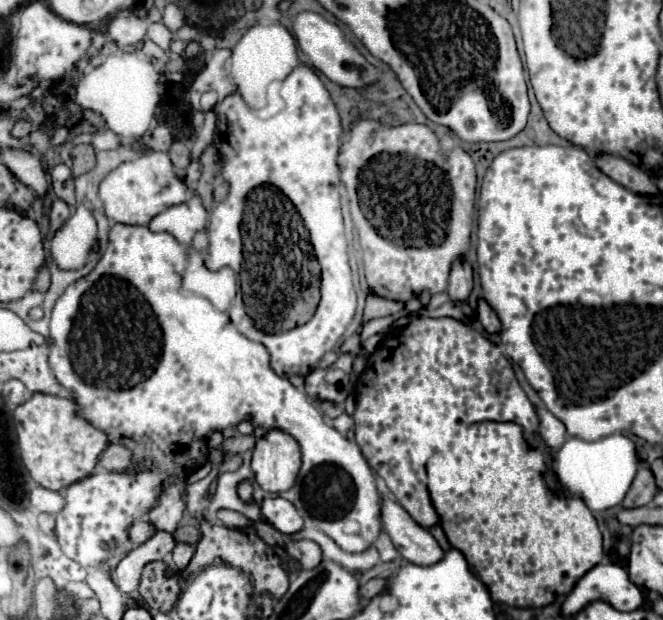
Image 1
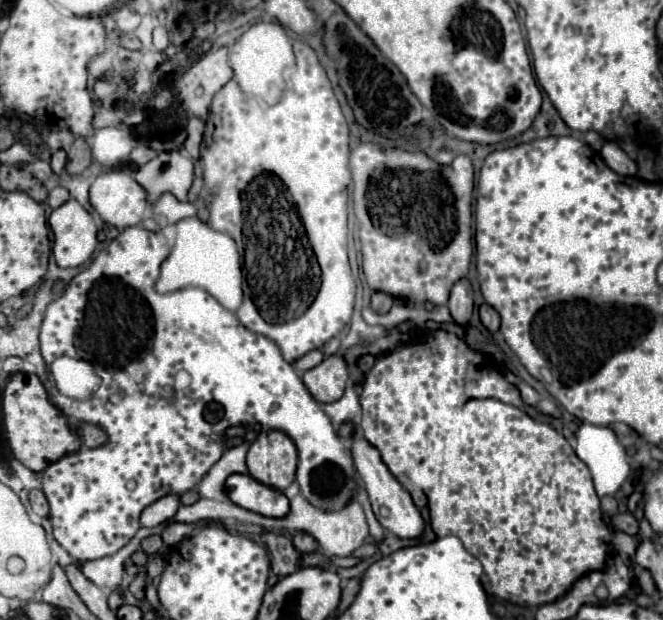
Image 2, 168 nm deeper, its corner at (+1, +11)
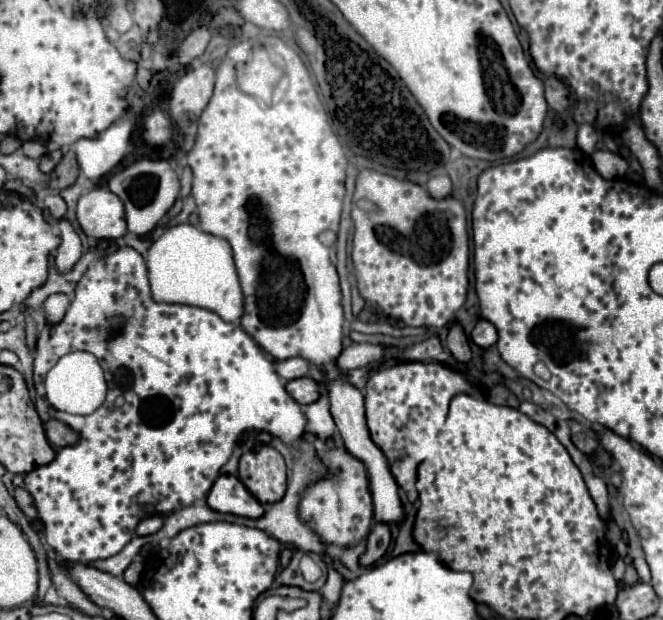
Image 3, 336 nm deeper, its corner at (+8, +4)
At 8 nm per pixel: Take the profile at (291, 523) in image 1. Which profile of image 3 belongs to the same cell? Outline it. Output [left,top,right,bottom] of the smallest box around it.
[206,474,264,518]

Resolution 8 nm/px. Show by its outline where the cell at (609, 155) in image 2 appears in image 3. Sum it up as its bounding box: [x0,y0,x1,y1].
[592,150,626,178]

